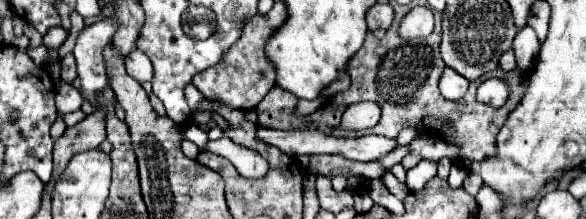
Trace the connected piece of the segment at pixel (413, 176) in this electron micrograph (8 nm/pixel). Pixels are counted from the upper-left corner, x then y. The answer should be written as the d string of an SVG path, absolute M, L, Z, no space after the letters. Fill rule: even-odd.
M422 159L414 169L408 171L406 187L408 187L410 191L420 191L420 189L424 189L424 185L436 175L436 167L438 167L438 161Z

